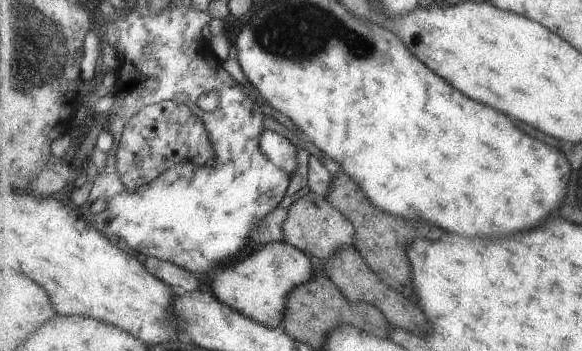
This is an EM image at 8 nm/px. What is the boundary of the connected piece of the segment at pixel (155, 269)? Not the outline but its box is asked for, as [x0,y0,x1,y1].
[144,257,200,292]

